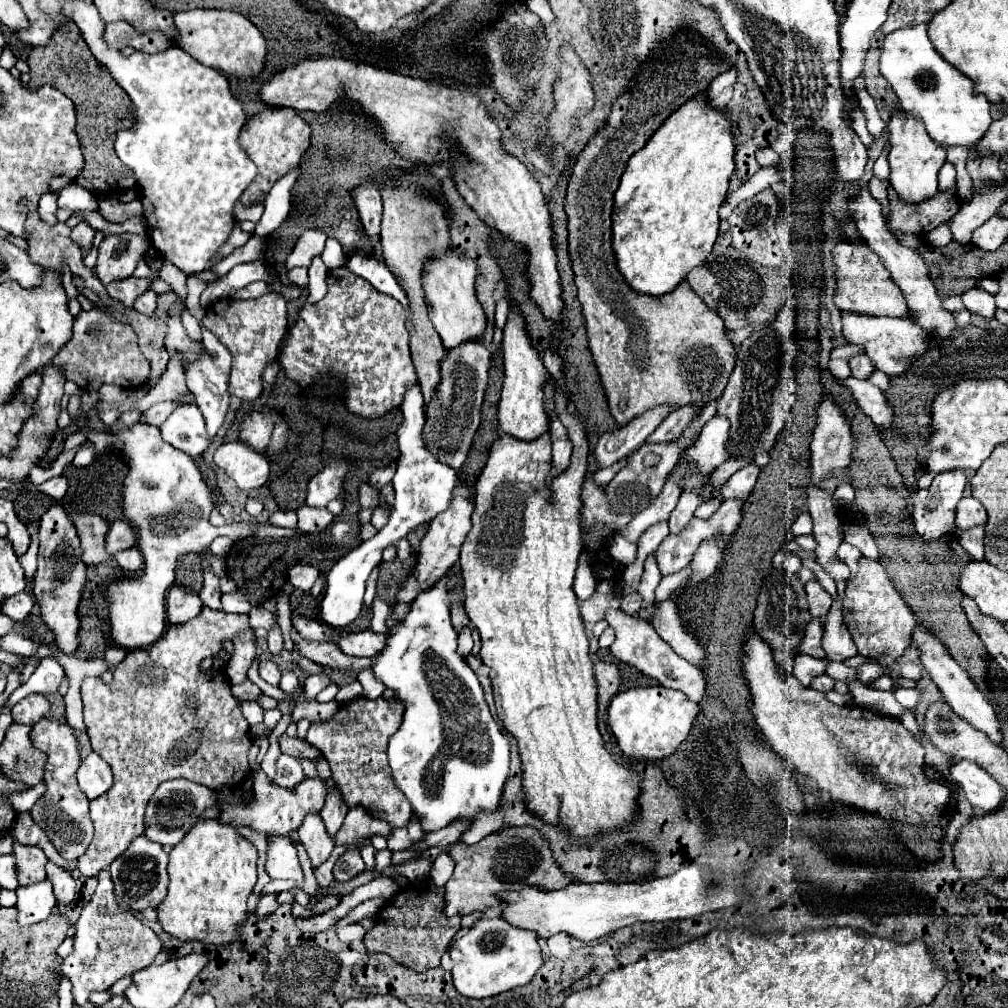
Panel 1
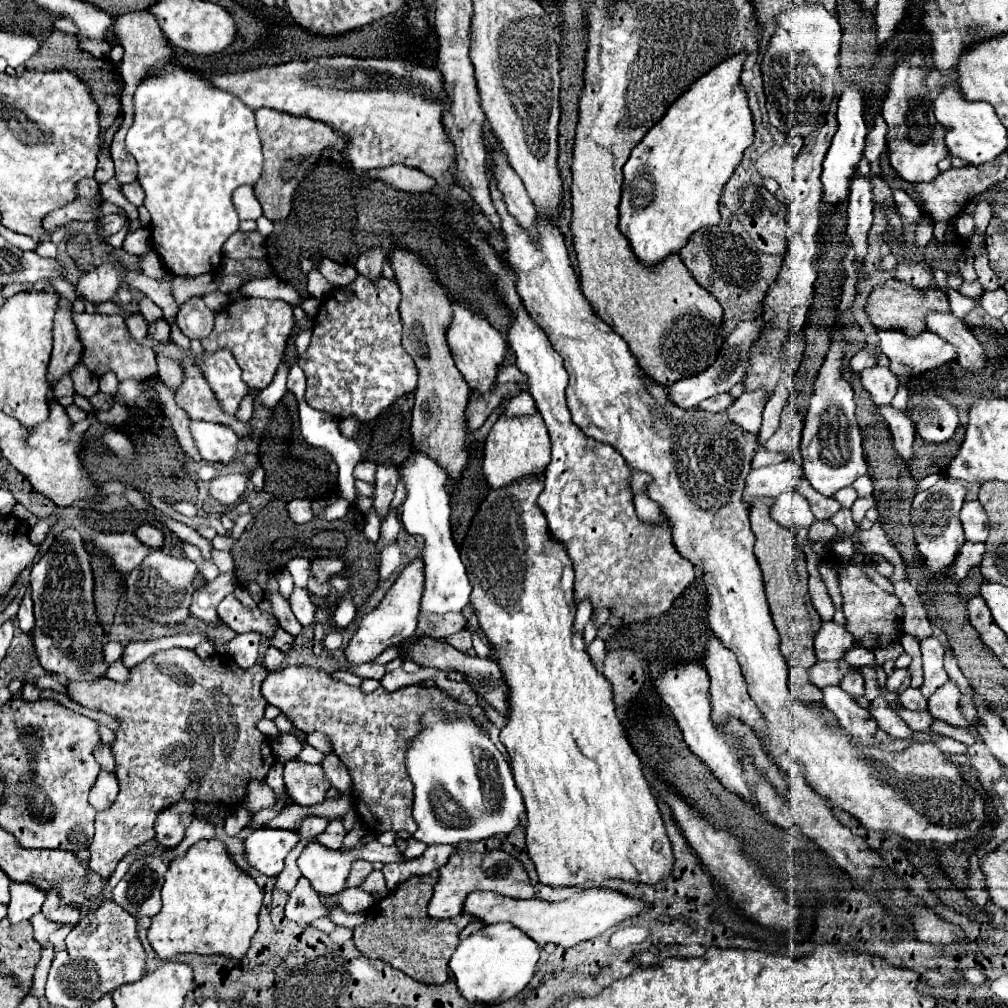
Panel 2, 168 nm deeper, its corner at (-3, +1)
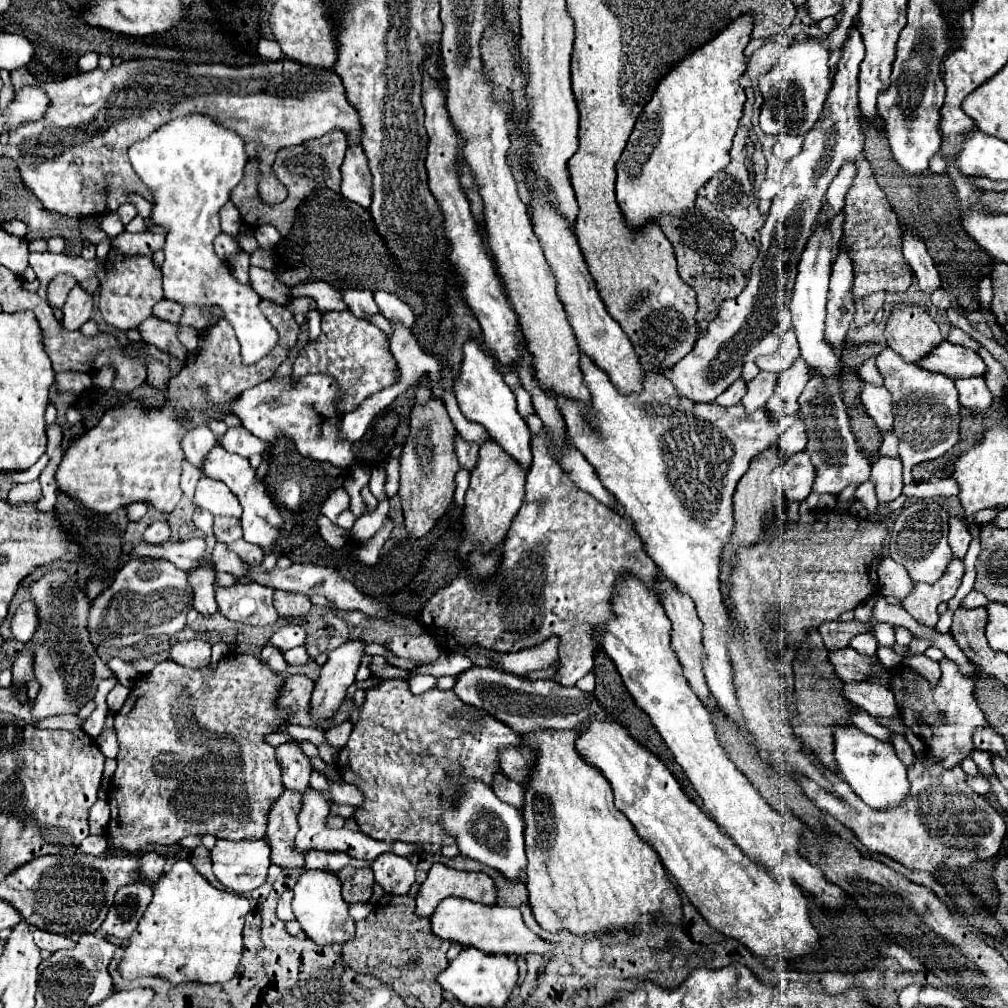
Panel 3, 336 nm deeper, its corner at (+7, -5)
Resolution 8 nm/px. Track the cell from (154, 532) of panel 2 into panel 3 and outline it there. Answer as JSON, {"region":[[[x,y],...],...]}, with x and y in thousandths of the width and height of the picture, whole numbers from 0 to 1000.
{"region":[[[153,518],[143,528],[143,538],[147,538],[147,540],[161,540],[167,534],[169,534],[169,522],[165,518]]]}

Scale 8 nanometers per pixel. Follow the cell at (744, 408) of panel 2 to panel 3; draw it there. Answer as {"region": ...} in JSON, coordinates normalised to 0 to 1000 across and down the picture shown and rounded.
{"region":[[[754,369],[744,381],[742,381],[742,389],[738,391],[738,395],[734,397],[740,411],[748,411],[750,407],[758,405],[764,397],[764,393],[768,391],[768,385],[770,385],[770,373],[768,371],[762,371],[762,369]]]}

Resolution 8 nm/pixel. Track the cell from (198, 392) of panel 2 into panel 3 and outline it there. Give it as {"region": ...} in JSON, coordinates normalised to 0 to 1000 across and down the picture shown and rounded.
{"region":[[[234,423],[234,425],[226,425],[220,433],[218,433],[218,442],[224,444],[230,450],[236,450],[240,454],[248,454],[252,450],[260,450],[264,440],[262,437],[254,435],[252,431],[248,431],[244,425]]]}

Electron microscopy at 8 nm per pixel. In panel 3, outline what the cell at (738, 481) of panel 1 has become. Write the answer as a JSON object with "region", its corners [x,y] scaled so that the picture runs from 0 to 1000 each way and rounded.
{"region":[[[790,417],[790,419],[774,433],[772,442],[774,442],[778,454],[784,454],[784,452],[796,448],[798,442],[800,442],[800,425],[798,425],[798,421],[796,421],[794,417]]]}

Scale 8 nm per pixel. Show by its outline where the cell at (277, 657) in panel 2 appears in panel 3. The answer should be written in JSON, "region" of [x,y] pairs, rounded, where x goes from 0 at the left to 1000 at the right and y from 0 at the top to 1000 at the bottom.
{"region":[[[262,641],[262,643],[260,643],[260,649],[258,649],[258,655],[260,655],[268,665],[272,665],[272,667],[276,667],[276,669],[282,669],[284,663],[286,663],[286,659],[284,659],[282,653],[280,653],[280,647],[276,647],[276,643],[272,643],[272,641]]]}

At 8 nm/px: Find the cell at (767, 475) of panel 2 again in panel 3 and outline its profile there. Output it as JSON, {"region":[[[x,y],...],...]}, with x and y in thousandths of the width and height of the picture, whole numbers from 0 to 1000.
{"region":[[[800,448],[788,450],[788,454],[782,454],[766,468],[766,480],[774,488],[778,488],[782,496],[798,496],[804,490],[806,478],[808,462],[804,462],[804,454],[800,454]]]}

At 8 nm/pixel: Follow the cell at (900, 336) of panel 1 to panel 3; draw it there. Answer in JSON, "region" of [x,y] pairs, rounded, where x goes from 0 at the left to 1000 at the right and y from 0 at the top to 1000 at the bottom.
{"region":[[[940,337],[933,339],[909,361],[923,369],[938,371],[940,375],[958,375],[958,373],[978,371],[978,361],[968,349],[954,345],[950,341],[944,341]]]}

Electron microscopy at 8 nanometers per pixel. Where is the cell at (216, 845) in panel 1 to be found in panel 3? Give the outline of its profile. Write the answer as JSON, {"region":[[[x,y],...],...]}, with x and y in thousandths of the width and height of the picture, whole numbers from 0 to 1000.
{"region":[[[177,851],[171,861],[153,877],[153,891],[147,897],[139,919],[129,929],[119,954],[123,970],[161,968],[169,976],[226,974],[236,960],[242,942],[242,911],[248,897],[232,885],[212,881],[188,853]]]}

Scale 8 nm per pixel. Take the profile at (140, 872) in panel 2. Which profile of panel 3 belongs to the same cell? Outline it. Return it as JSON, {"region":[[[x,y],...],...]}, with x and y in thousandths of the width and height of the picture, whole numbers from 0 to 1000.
{"region":[[[131,875],[117,881],[113,897],[109,899],[109,905],[99,919],[101,925],[107,929],[127,933],[129,927],[137,921],[137,913],[141,911],[149,893],[151,879],[145,875]]]}

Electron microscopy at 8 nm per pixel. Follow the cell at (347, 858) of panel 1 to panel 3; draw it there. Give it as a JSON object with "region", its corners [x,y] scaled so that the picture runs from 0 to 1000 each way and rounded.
{"region":[[[343,859],[335,865],[339,873],[339,889],[343,895],[365,895],[369,889],[371,867],[367,861]]]}

